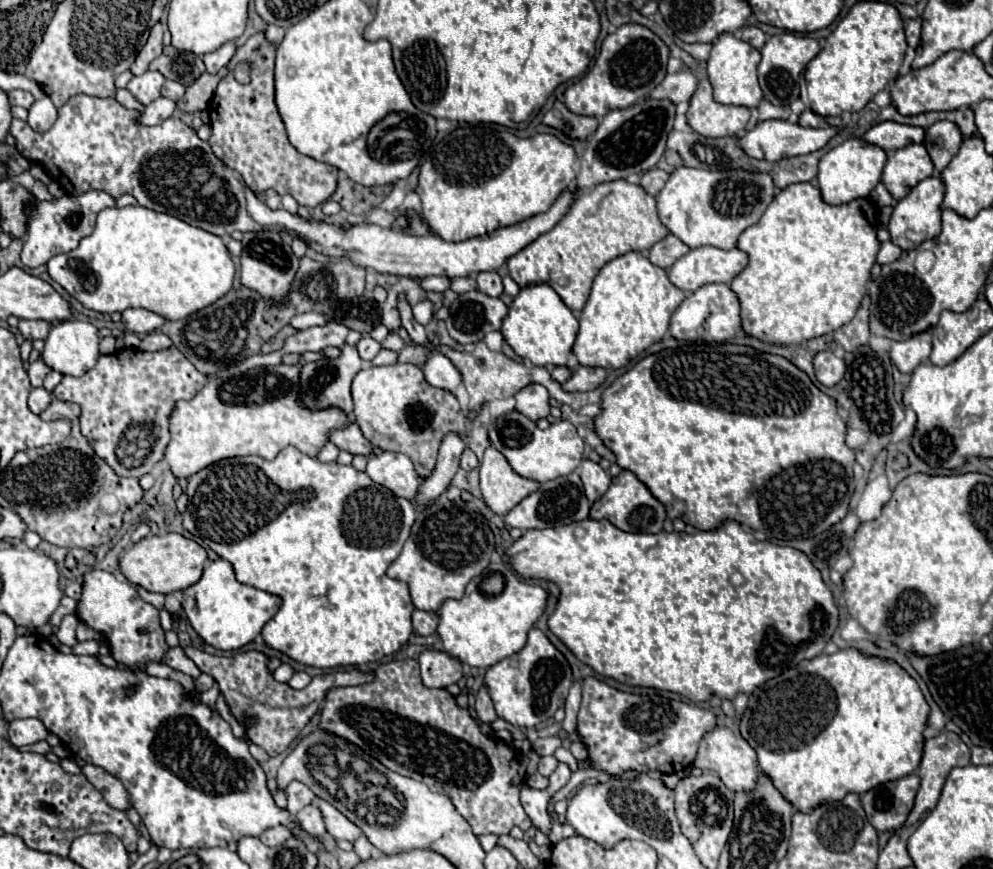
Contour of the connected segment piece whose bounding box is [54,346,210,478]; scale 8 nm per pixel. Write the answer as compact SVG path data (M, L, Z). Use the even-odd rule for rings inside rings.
M124 348L114 354L100 356L96 366L80 378L64 376L54 396L64 402L74 402L80 406L80 430L90 442L94 452L118 474L140 478L152 470L152 466L162 460L162 452L170 440L168 416L176 400L194 398L210 376L198 372L178 348L160 352L142 352ZM134 426L144 426L150 430L152 448L144 462L134 468Z

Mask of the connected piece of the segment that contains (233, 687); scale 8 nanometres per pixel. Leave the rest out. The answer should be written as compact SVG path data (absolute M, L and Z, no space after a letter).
M188 646L186 654L188 654L188 658L192 658L196 662L196 666L204 674L210 674L218 682L220 692L224 694L226 702L232 706L232 716L238 722L242 722L242 720L246 722L246 734L248 734L250 742L264 748L270 756L284 752L292 744L292 740L302 732L302 728L318 712L320 702L324 700L324 696L328 694L330 688L360 686L360 684L374 682L374 672L352 668L352 670L344 670L344 672L330 672L330 674L314 676L312 682L304 690L294 690L288 684L278 684L272 678L272 674L266 668L268 658L262 652L248 650L248 652L238 652L230 658L226 658L226 656L212 656L198 648Z

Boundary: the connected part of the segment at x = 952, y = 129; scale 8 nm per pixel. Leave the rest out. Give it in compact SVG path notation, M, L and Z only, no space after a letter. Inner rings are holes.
M936 122L926 130L924 148L928 150L928 156L932 158L936 170L948 166L948 162L954 158L962 144L962 134L956 124L952 122Z

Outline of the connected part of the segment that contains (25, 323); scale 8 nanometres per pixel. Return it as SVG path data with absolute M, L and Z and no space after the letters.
M20 320L20 324L18 324L18 330L28 340L44 340L48 336L50 328L52 328L52 324L46 320Z

